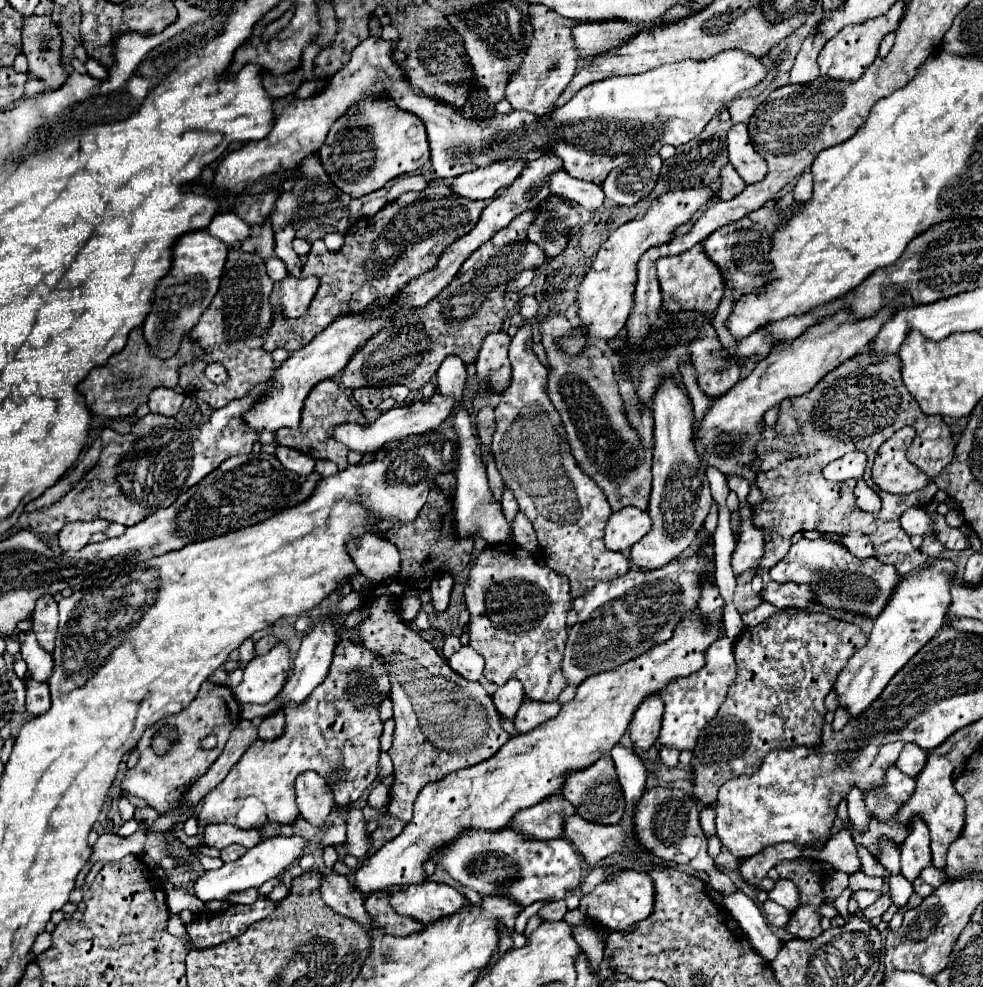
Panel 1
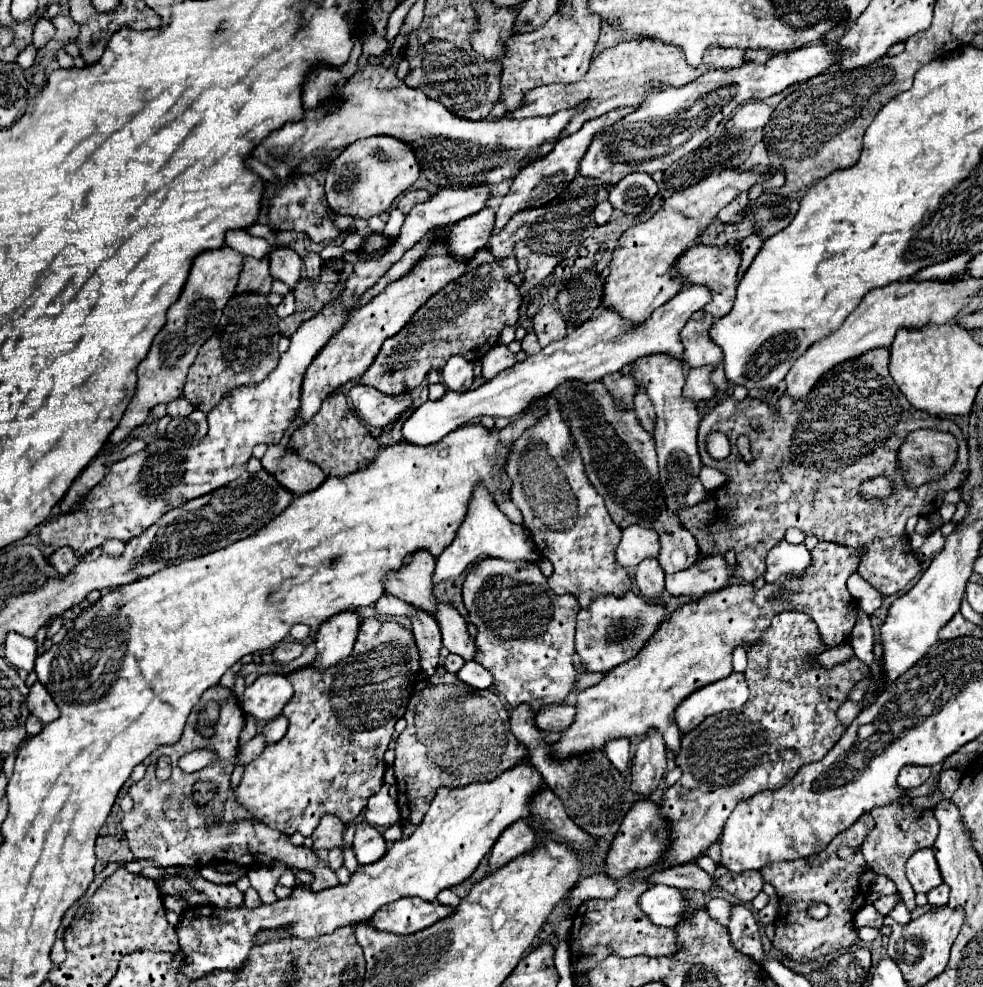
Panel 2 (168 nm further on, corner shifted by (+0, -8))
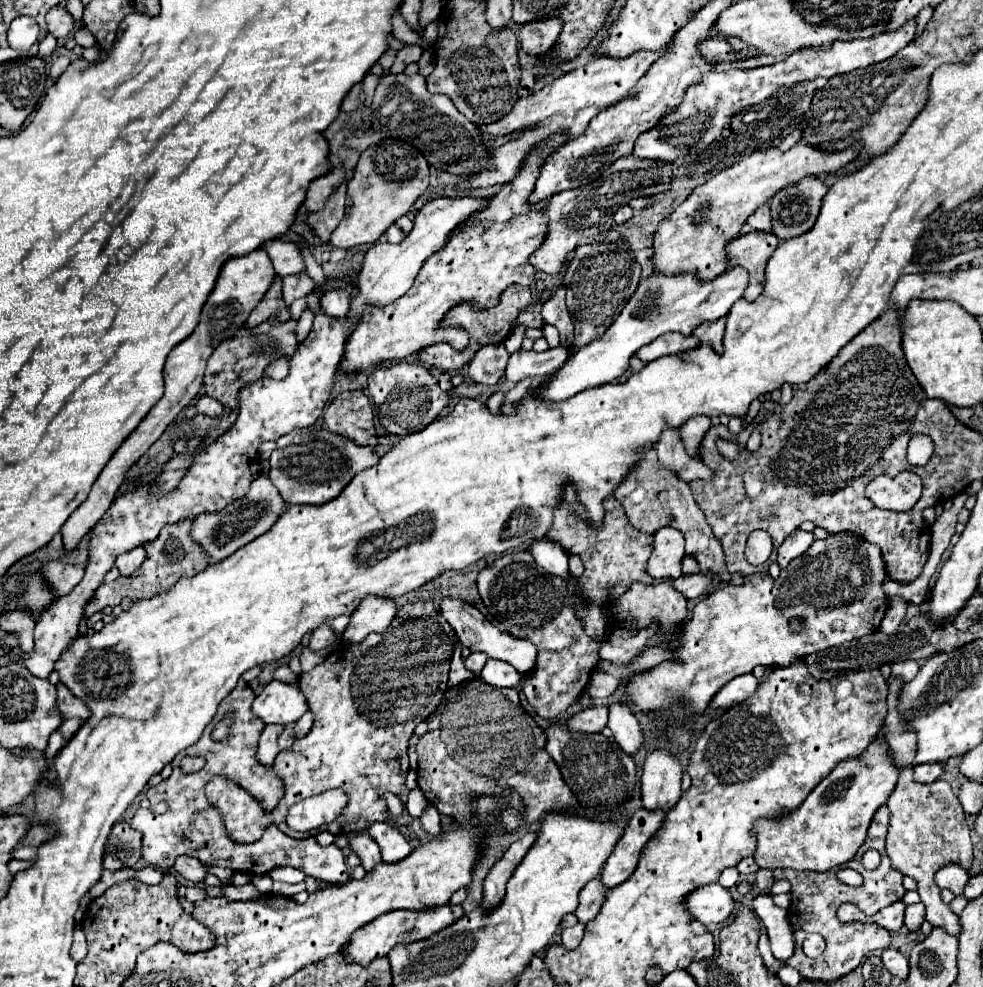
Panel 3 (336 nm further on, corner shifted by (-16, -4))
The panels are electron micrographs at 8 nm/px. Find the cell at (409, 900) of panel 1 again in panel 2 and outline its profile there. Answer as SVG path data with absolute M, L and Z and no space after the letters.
M400 898L376 912L370 924L382 932L414 934L424 930L438 920L450 916L454 910L438 902L426 902L420 898Z

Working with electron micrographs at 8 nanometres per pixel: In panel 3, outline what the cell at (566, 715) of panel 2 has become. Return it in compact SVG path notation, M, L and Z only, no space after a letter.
M594 706L594 708L584 708L576 712L568 722L566 728L570 732L600 732L608 722L608 708L606 706Z

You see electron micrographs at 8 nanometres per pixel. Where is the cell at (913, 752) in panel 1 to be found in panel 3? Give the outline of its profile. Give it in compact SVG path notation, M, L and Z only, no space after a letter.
M922 764L914 766L914 780L916 782L936 782L944 772L944 764Z

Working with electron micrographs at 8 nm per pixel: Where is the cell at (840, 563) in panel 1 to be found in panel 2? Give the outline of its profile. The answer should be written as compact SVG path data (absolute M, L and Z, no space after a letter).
M782 540L766 556L764 580L766 582L774 582L782 574L800 576L800 574L804 574L808 564L810 564L810 552L806 550L804 544L790 544L790 542Z

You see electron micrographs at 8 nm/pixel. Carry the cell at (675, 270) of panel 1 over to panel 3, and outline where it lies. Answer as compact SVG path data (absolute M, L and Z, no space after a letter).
M750 232L744 236L738 236L736 240L730 240L726 244L726 256L728 266L742 266L748 270L748 288L744 290L744 300L754 302L764 286L764 266L772 252L776 250L778 240L772 234L764 232Z

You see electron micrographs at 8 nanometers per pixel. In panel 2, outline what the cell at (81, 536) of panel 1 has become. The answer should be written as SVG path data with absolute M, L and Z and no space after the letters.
M58 548L50 558L48 558L48 562L52 564L52 566L56 566L56 572L60 572L60 576L68 576L68 572L78 564L76 562L78 560L78 556L76 556L76 552L72 550L72 548Z

